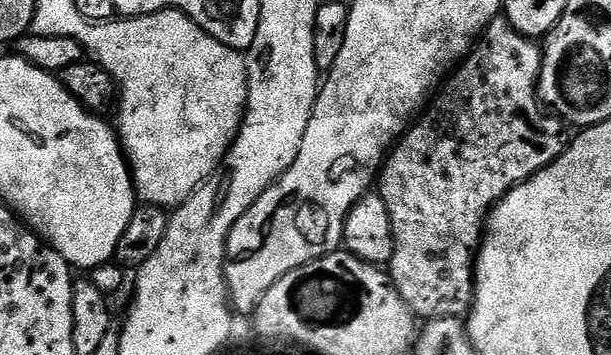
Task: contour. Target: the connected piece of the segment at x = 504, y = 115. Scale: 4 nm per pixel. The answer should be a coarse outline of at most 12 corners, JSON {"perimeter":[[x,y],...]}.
{"perimeter":[[504,16],[386,156],[389,280],[466,316],[486,220],[567,148]]}

